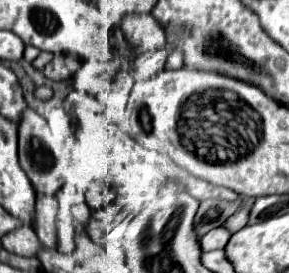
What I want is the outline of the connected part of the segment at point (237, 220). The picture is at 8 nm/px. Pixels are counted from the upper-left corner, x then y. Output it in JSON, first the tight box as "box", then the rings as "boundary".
{"box":[224,210,248,234],"boundary":[[[239,210],[227,219],[224,226],[233,234],[242,229],[248,223],[248,218],[248,211]]]}

